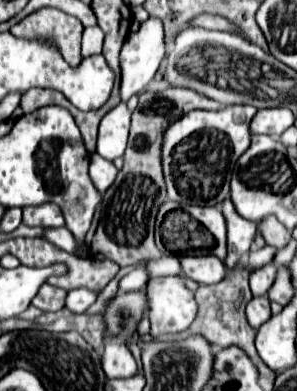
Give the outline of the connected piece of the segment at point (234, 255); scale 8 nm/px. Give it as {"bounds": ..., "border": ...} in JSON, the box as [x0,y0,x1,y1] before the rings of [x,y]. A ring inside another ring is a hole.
{"bounds":[221,200,257,268],"border":[[[231,200],[221,204],[221,212],[227,220],[227,258],[225,258],[225,266],[233,268],[249,252],[249,248],[253,244],[253,236],[257,232],[257,224],[239,216]]]}

